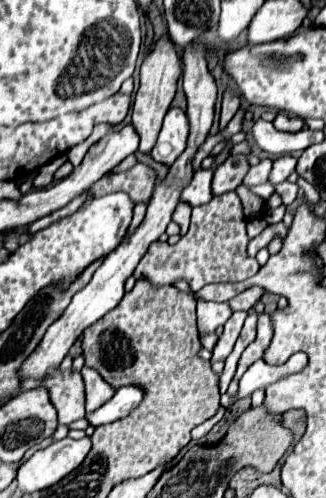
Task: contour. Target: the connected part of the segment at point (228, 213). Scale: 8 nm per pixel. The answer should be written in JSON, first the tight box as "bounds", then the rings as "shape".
{"bounds":[133,192,259,292],"shape":[[[227,192],[223,196],[215,196],[205,206],[193,208],[191,226],[185,236],[177,244],[169,242],[153,242],[141,262],[137,264],[133,276],[149,280],[153,286],[173,284],[177,280],[189,282],[193,292],[199,292],[205,284],[211,282],[239,282],[251,278],[259,270],[259,262],[247,256],[247,220],[241,218],[241,200],[235,192]]]}

